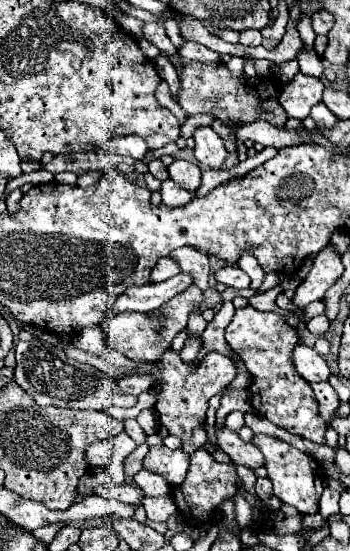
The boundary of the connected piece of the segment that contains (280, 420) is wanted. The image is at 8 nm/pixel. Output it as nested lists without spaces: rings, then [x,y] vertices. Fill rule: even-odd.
[[[248,305],[244,309],[236,309],[234,319],[226,329],[226,341],[244,359],[252,375],[250,403],[254,411],[292,435],[324,445],[326,421],[320,417],[318,401],[308,383],[296,375],[294,365],[290,363],[292,349],[298,343],[296,329],[286,325],[280,313],[260,313]]]

